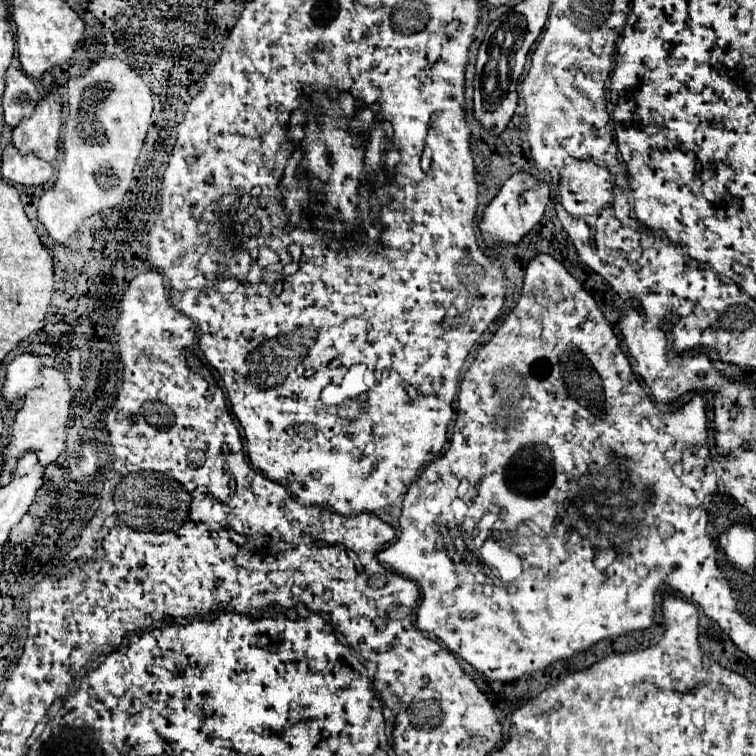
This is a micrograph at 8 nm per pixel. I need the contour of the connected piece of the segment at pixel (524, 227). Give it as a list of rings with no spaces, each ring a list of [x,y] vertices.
[[[525,171],[511,175],[503,183],[497,197],[487,205],[483,219],[479,223],[483,237],[485,237],[485,243],[489,247],[493,247],[495,243],[507,243],[507,245],[519,243],[519,239],[541,221],[547,203],[549,203],[549,183],[545,183]]]

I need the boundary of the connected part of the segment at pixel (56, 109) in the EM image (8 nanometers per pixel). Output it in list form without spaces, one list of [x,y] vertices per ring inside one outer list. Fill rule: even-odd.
[[[53,87],[35,107],[29,119],[23,119],[13,129],[13,145],[21,153],[35,153],[45,161],[57,159],[57,143],[63,125],[63,101]]]

